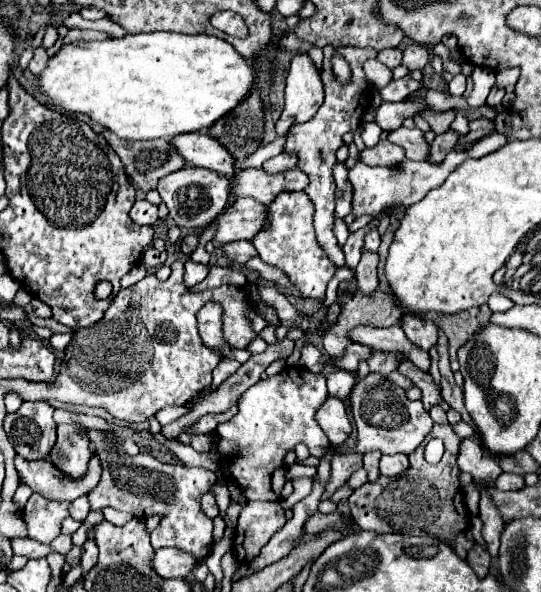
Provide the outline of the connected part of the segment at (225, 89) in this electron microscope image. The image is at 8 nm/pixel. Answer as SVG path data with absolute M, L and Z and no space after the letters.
M152 32L152 34L128 34L128 36L122 36L122 38L112 38L112 40L104 40L104 42L72 42L68 46L62 46L62 50L50 58L48 62L48 68L40 74L38 78L38 86L40 86L40 92L54 104L58 106L60 112L82 112L82 114L88 114L92 118L94 124L102 126L102 128L108 128L112 130L114 134L118 134L120 138L124 140L154 140L154 138L174 138L178 134L186 134L186 132L198 132L198 130L206 130L210 128L216 120L220 120L222 116L226 116L228 112L232 112L236 108L236 104L240 104L242 100L248 98L248 94L254 90L254 84L256 84L256 70L254 66L244 60L232 44L228 44L226 40L222 38L216 38L216 36L208 36L208 34L194 34L194 36L188 36L188 34L180 34L180 32Z

